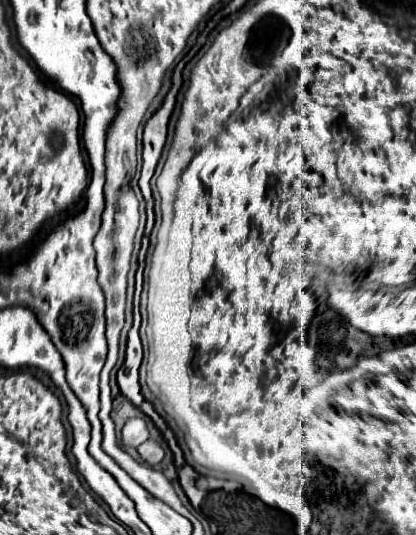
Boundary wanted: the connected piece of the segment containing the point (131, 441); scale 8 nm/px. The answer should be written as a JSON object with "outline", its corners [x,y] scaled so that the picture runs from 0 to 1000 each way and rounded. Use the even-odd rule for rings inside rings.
{"outline":[[[308,783],[293,802],[293,828],[303,836],[332,836],[356,821],[356,802],[341,783]]]}

